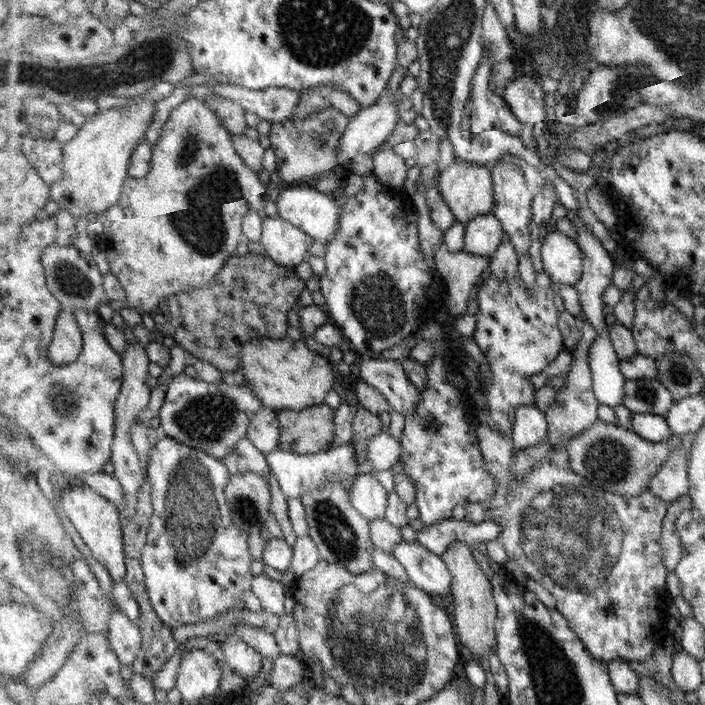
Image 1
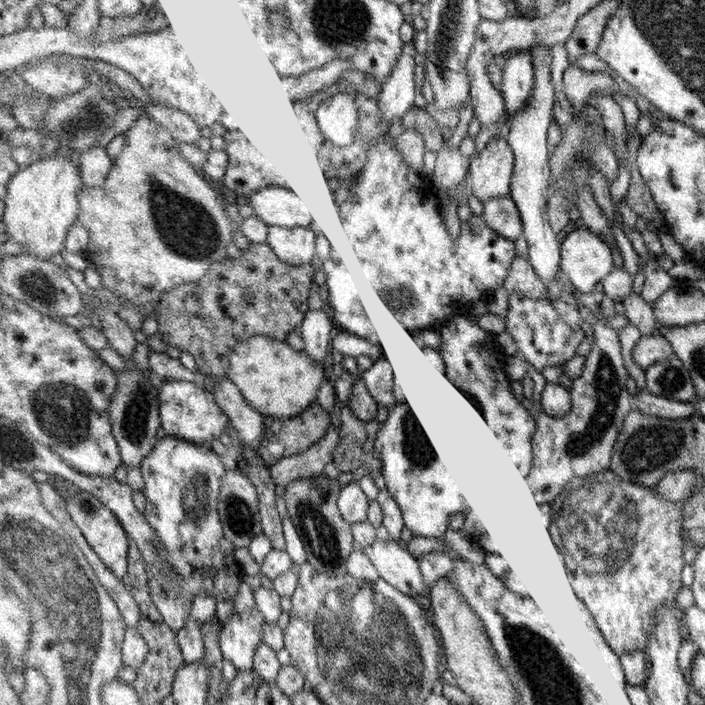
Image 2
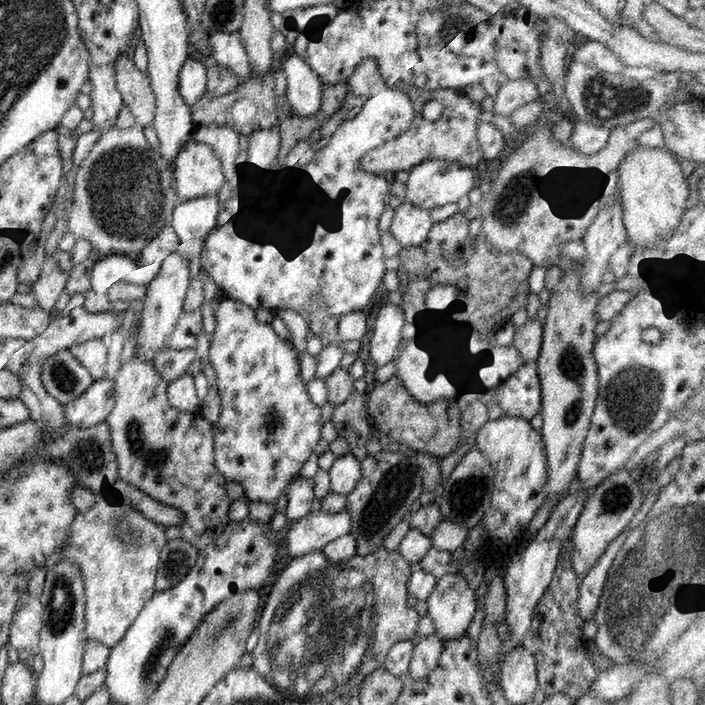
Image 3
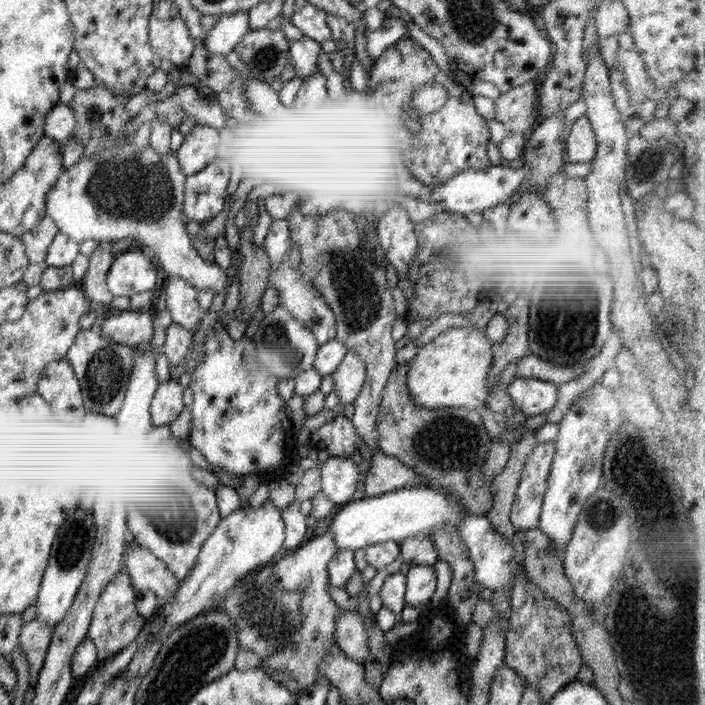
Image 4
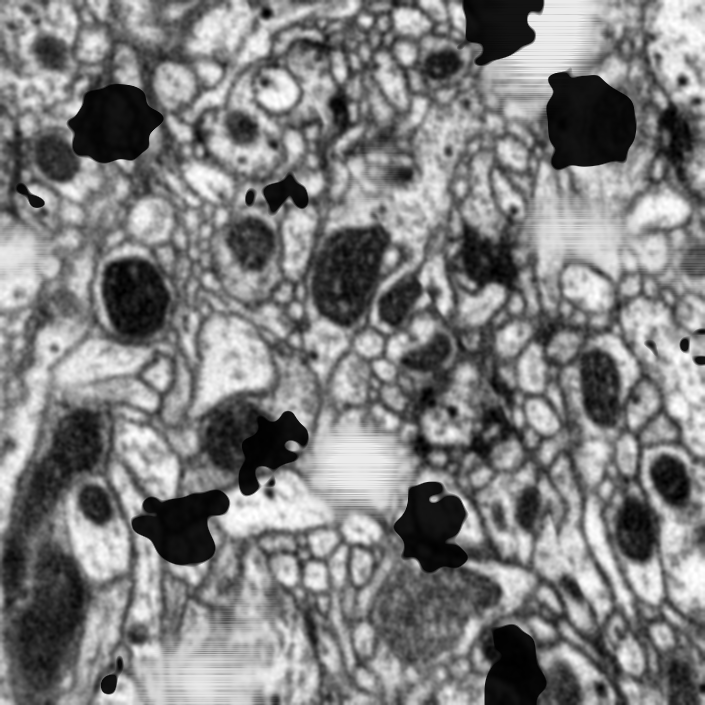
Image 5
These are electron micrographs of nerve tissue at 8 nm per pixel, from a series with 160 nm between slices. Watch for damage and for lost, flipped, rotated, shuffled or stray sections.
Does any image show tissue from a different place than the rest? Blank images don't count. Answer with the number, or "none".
none

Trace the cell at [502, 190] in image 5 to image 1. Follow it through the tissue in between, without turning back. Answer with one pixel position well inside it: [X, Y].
[482, 234]

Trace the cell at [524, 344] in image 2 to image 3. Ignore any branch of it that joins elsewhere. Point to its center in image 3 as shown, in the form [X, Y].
[185, 337]

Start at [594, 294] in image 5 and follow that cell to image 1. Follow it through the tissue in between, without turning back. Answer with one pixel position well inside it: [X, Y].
[563, 262]

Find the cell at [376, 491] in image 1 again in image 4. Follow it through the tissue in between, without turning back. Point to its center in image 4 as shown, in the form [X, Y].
[340, 476]

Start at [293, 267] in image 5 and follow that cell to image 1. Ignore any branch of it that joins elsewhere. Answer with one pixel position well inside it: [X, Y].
[284, 245]

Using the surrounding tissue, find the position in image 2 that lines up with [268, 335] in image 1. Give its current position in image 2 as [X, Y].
[270, 337]

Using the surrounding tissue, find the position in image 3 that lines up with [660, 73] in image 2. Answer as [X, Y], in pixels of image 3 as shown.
[42, 89]

